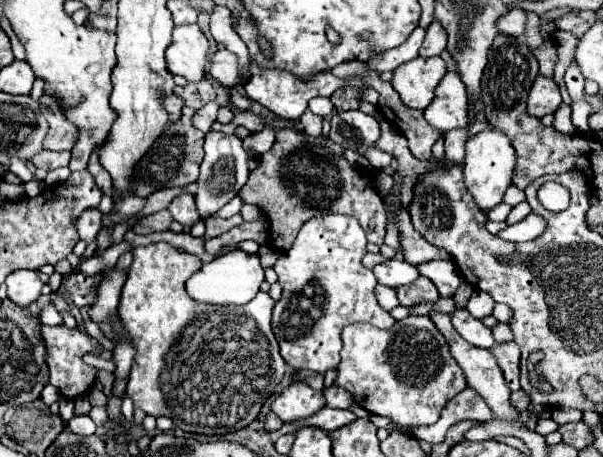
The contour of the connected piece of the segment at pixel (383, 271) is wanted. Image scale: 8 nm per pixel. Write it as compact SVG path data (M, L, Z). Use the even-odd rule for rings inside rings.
M402 258L386 260L386 262L378 264L372 272L374 272L378 284L390 286L390 288L398 288L398 286L404 286L404 284L410 284L410 282L414 282L420 276L416 266L406 264Z

